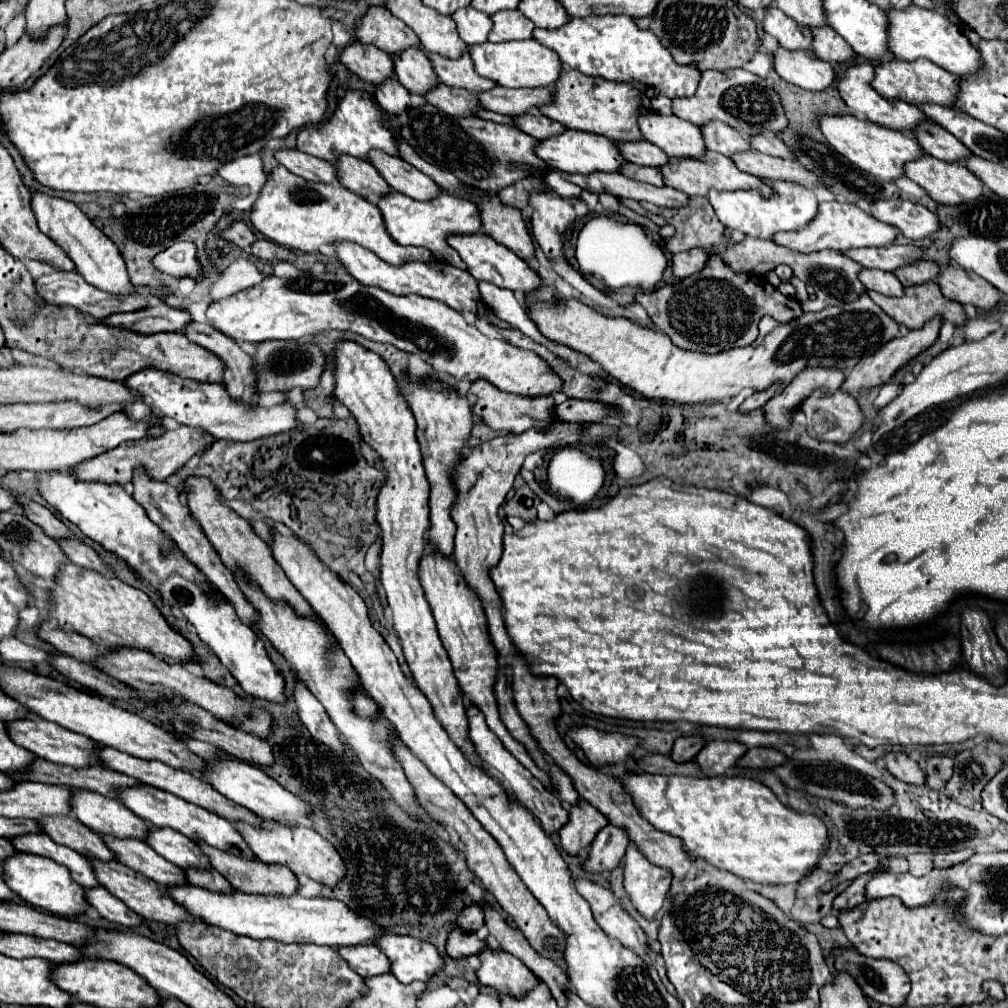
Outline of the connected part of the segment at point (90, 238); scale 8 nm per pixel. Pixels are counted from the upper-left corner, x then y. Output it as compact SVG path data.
M35 192L31 206L33 206L35 218L37 218L39 230L45 232L59 248L63 248L63 252L75 262L77 272L89 284L93 284L99 290L105 290L109 294L131 294L135 290L127 278L125 262L123 262L117 246L113 246L113 242L109 242L109 238L105 238L105 234L101 234L101 230L97 230L89 222L89 218L85 218L85 214L81 210L77 210L77 206L73 202Z

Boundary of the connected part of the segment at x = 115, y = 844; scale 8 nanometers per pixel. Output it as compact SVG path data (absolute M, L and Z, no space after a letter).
M101 836L107 848L113 852L115 860L131 870L155 880L161 886L177 886L187 884L185 874L179 866L165 862L155 850L149 850L143 840L137 838L115 838L115 836Z

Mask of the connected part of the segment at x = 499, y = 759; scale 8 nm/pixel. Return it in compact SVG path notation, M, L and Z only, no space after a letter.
M475 706L467 708L467 718L469 718L471 740L473 740L473 744L475 744L477 754L481 756L481 760L483 760L489 768L495 768L495 770L501 774L501 778L505 780L505 784L511 786L511 790L517 794L517 800L519 800L521 804L525 804L525 806L533 812L533 816L541 822L541 826L543 826L545 832L557 832L557 830L561 830L561 826L565 826L565 822L569 820L569 816L567 816L567 810L561 806L559 796L553 794L551 790L547 790L525 766L521 766L521 764L509 754L509 750L505 750L505 746L501 744L501 740L499 740L499 738L489 730L489 726L485 724L485 716L483 716L479 710L475 710Z

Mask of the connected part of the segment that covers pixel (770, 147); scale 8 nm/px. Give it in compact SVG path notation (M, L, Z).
M755 134L755 136L749 136L749 142L751 142L751 148L757 150L757 152L763 152L763 154L771 154L771 156L777 156L777 158L791 158L793 156L789 154L787 146L777 138L777 136L765 136L765 134Z

